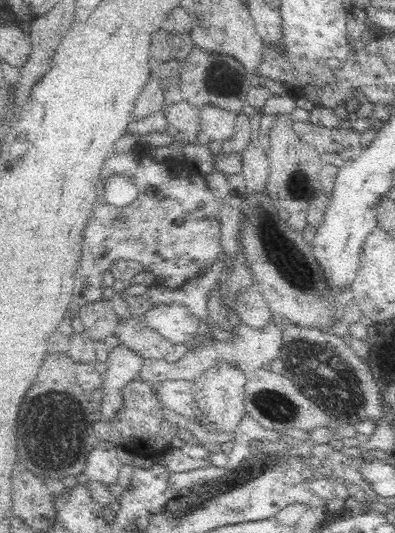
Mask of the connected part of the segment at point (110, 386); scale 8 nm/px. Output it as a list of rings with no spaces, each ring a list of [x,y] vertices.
[[[123,343],[117,345],[109,352],[108,358],[105,361],[107,364],[106,374],[102,375],[105,399],[103,399],[103,403],[99,403],[99,415],[101,419],[109,421],[109,423],[116,415],[118,415],[119,419],[119,411],[121,411],[124,405],[121,389],[123,389],[129,381],[136,379],[137,372],[142,368],[143,361],[144,359],[137,355],[137,352],[131,350],[129,346],[125,346]]]

